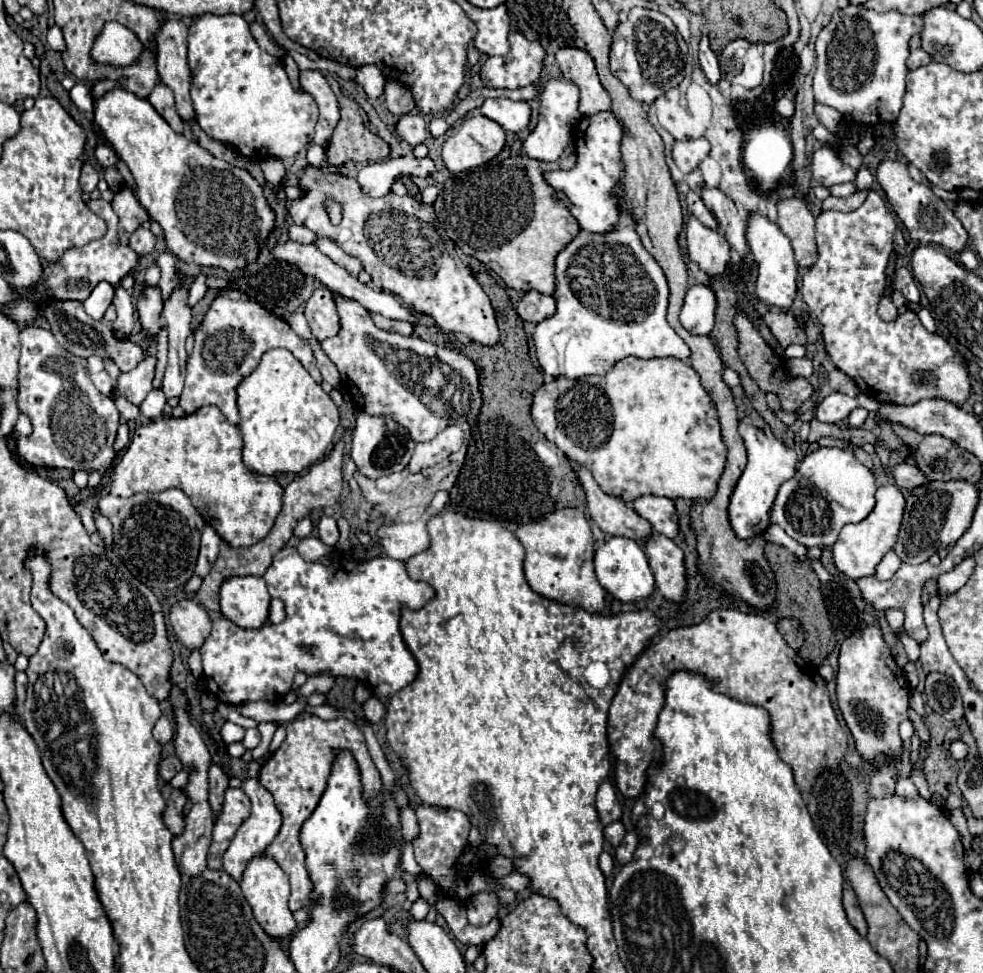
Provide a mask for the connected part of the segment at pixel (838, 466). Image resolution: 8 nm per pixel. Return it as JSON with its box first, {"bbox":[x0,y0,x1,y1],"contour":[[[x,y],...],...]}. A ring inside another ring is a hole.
{"bbox":[771,447,875,547],"contour":[[[819,447],[817,451],[803,457],[797,467],[797,473],[779,487],[775,497],[775,505],[771,507],[771,523],[783,527],[783,531],[793,537],[795,541],[803,543],[805,547],[831,547],[837,541],[837,535],[843,525],[863,521],[875,507],[875,475],[867,469],[851,451],[837,449],[837,447]]]}

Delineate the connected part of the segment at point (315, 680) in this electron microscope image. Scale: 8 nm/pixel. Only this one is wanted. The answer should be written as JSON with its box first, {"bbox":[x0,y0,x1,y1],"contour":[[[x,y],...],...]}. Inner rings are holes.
{"bbox":[283,673,333,703],"contour":[[[319,673],[319,677],[307,677],[299,689],[287,691],[283,703],[295,703],[299,697],[309,697],[313,693],[329,693],[333,687],[333,677],[329,673]]]}

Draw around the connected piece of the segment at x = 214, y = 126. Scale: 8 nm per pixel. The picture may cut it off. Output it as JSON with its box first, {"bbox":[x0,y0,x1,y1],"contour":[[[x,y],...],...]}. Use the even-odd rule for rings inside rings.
{"bbox":[189,15,317,159],"contour":[[[201,15],[189,27],[189,67],[191,67],[191,99],[195,105],[195,119],[199,127],[223,145],[235,147],[241,155],[251,159],[287,159],[297,155],[307,143],[311,143],[315,123],[317,123],[317,105],[315,99],[293,89],[283,63],[263,51],[251,35],[249,23],[241,15]]]}

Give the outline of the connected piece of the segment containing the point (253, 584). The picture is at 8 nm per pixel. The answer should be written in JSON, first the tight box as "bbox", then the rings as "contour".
{"bbox":[221,577,269,629],"contour":[[[231,577],[221,587],[221,613],[241,629],[261,629],[269,617],[269,603],[261,577]]]}

